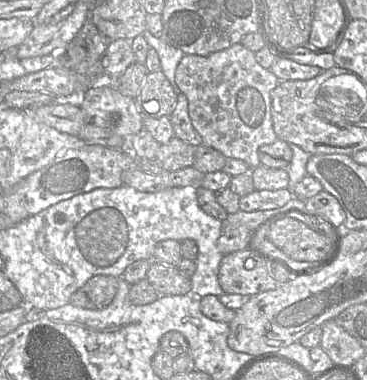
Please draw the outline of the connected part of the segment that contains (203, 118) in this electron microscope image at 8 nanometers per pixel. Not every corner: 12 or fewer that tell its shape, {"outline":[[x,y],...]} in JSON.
{"outline":[[239,42],[185,54],[175,82],[202,144],[260,165],[279,80]]}

